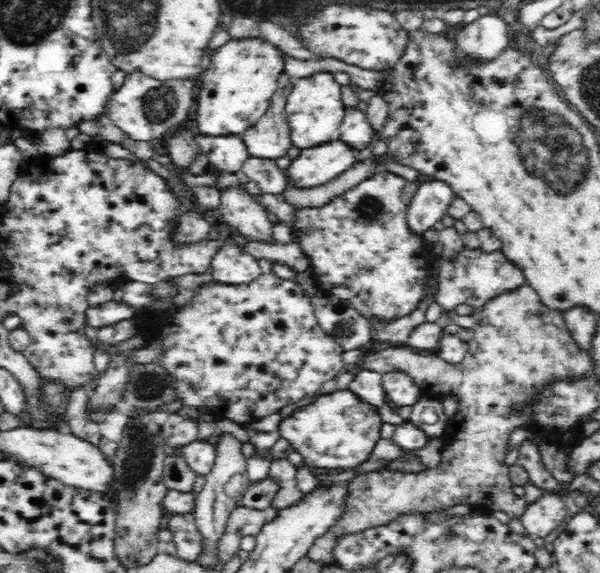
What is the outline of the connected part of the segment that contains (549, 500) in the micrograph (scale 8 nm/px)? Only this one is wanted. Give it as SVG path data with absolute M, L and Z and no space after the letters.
M544 492L535 503L527 506L520 520L529 535L545 538L568 517L563 498L555 493Z

